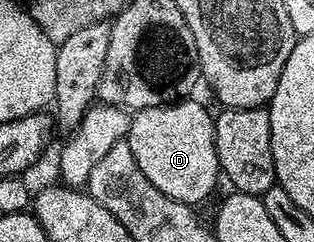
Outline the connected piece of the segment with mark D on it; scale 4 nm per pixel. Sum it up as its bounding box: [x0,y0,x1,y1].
[127,101,221,205]

